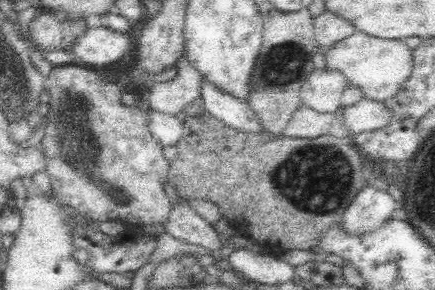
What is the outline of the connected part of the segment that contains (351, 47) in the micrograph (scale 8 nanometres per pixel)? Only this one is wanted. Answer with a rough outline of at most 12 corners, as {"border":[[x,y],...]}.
{"border":[[357,31],[325,55],[365,98],[393,97],[412,73],[400,39]]}

